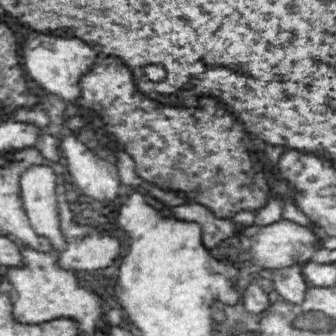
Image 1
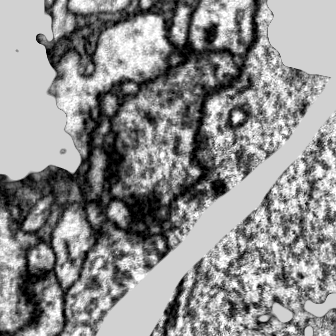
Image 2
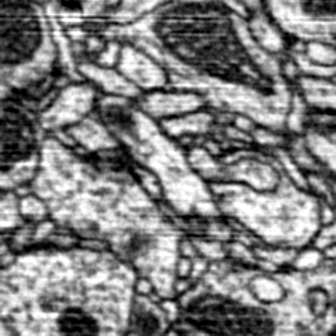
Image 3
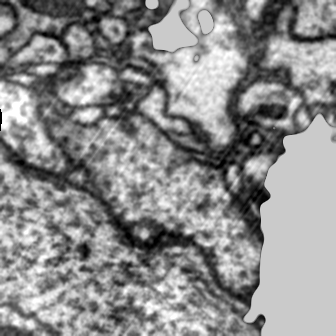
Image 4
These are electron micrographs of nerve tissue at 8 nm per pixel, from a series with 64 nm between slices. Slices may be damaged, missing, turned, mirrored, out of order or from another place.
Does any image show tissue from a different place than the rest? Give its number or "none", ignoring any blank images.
3

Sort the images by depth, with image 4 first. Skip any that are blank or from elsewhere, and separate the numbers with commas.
4, 1, 2

